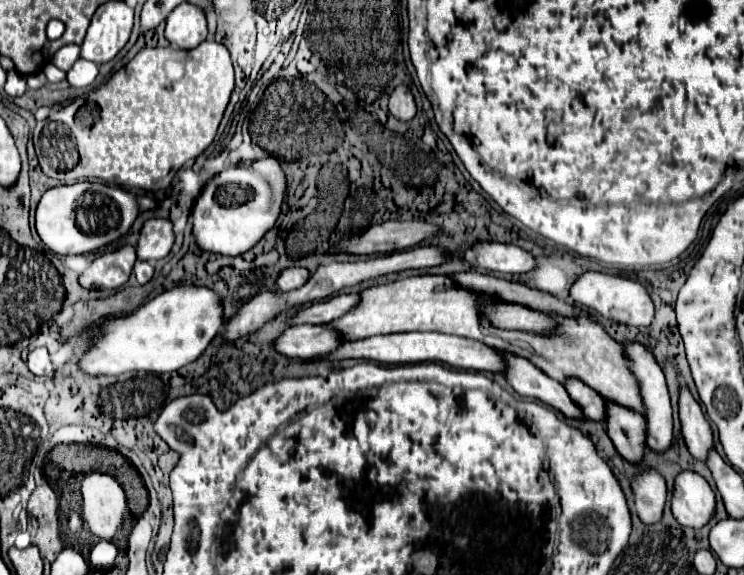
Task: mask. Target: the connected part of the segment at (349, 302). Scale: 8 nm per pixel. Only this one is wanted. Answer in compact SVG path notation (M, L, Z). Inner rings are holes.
M350 292L350 294L338 294L326 302L312 304L308 308L302 308L296 316L292 316L292 324L324 324L324 322L334 322L342 318L346 312L356 308L360 304L360 294Z

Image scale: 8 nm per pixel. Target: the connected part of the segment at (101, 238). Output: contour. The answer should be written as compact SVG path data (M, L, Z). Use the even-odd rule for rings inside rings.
M100 182L60 184L46 190L36 208L36 230L42 242L56 254L86 254L118 240L138 216L136 196Z

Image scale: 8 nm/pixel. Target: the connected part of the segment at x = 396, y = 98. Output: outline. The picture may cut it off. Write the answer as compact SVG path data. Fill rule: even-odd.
M398 86L392 96L390 96L390 104L388 104L388 110L394 118L402 120L402 122L408 122L416 116L416 102L410 94L410 90L406 86Z

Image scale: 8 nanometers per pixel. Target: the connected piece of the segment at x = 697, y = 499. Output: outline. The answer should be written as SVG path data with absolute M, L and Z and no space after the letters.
M682 470L674 480L670 508L674 518L688 528L702 528L714 514L716 498L710 484L692 470Z

